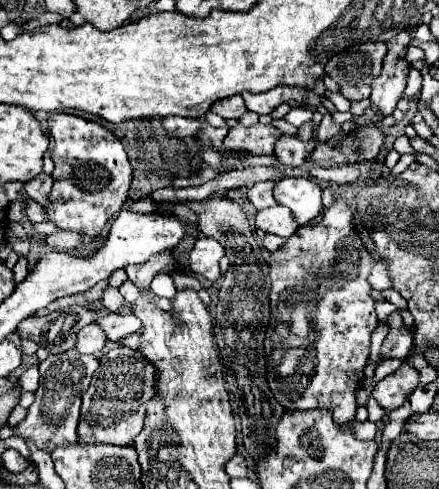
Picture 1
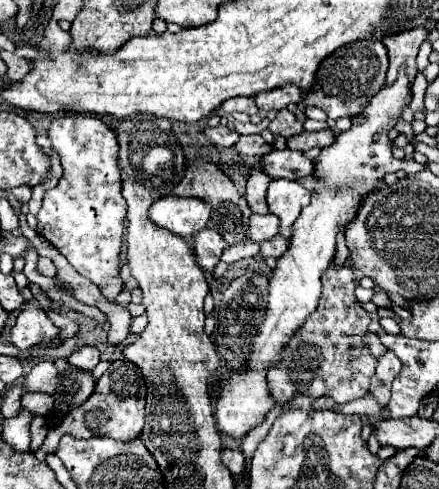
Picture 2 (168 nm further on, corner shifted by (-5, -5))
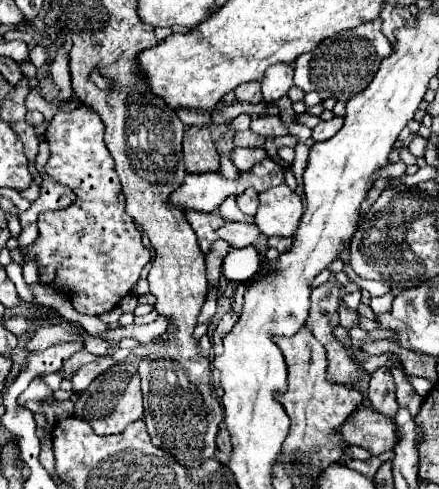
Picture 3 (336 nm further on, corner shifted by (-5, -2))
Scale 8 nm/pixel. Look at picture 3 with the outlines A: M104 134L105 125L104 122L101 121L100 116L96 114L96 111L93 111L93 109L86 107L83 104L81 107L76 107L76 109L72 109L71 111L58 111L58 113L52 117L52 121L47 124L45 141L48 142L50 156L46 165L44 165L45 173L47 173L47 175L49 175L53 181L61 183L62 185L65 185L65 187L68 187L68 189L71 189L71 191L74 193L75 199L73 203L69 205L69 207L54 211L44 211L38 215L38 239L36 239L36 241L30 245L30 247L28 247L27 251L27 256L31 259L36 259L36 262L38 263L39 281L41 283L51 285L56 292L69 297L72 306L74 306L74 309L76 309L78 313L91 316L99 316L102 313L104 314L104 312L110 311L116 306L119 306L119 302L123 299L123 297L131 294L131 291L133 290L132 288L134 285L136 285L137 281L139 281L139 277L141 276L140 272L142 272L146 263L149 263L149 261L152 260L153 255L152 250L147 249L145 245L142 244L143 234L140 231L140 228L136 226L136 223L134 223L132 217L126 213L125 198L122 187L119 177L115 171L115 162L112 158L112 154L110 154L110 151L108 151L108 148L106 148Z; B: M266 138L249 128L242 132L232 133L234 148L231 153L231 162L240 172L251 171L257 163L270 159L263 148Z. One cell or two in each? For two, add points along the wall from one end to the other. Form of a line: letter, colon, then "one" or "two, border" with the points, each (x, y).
A: one
B: two, border (234, 147), (248, 147), (262, 148)

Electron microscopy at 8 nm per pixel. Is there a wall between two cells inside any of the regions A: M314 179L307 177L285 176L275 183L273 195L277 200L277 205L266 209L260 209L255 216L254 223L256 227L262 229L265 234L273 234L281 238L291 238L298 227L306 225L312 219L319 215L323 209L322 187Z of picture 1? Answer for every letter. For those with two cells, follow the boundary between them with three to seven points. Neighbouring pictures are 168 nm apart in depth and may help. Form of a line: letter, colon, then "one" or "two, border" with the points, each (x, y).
A: two, border (277, 204), (283, 204), (300, 225)

